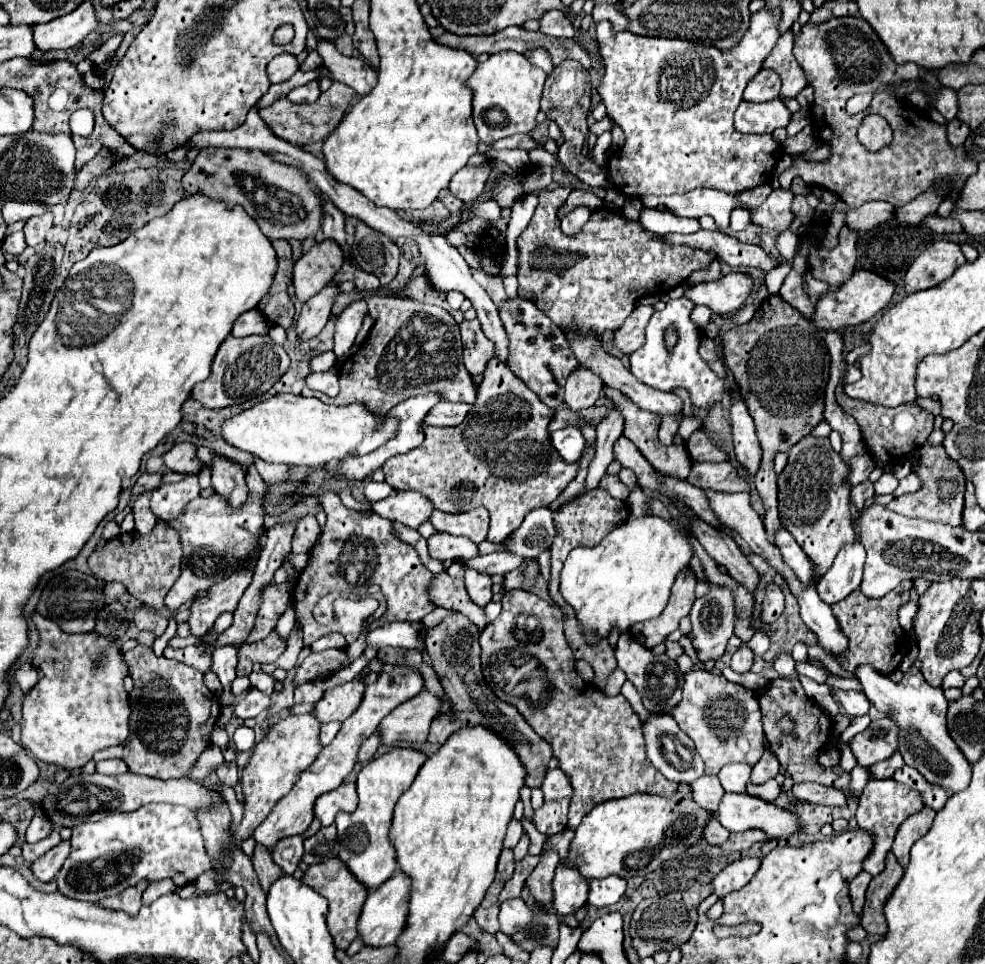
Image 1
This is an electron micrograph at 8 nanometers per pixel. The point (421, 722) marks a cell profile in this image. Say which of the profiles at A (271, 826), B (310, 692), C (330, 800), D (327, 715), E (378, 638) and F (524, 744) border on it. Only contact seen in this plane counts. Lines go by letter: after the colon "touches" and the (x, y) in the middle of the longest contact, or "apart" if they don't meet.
A: touches (397, 706)
B: apart
C: apart
D: apart
E: apart
F: touches (430, 726)

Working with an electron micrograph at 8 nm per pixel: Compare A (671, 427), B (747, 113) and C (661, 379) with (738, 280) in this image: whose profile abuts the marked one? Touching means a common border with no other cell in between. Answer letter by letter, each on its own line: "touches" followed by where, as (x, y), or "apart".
A: apart
B: apart
C: touches (690, 299)

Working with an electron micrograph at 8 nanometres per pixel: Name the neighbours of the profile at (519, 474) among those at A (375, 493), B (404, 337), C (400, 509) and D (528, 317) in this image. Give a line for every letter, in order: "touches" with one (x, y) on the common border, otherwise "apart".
A: touches (388, 484)
B: touches (476, 394)
C: touches (419, 492)
D: touches (530, 388)

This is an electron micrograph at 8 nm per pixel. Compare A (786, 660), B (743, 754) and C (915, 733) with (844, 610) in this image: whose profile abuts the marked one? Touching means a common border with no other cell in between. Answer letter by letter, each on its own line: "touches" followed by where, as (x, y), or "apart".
A: apart
B: apart
C: touches (872, 667)

